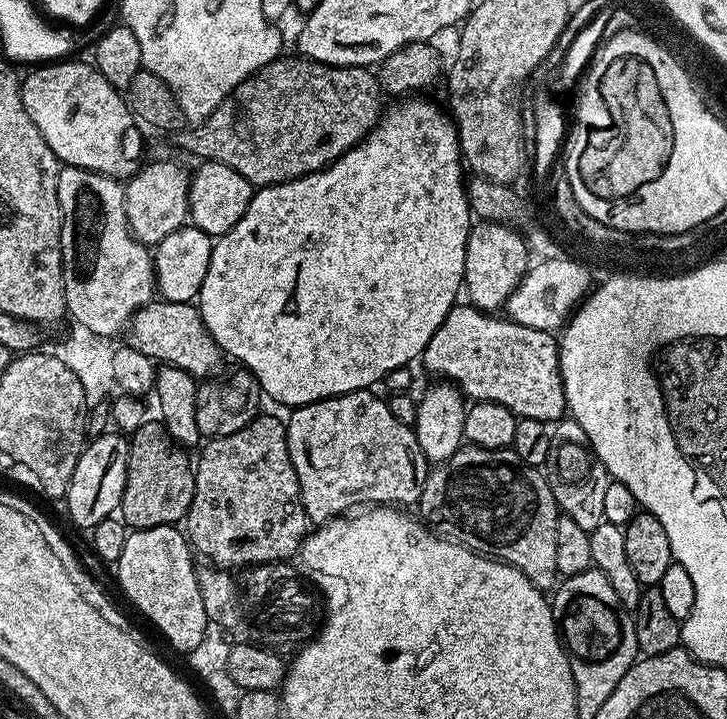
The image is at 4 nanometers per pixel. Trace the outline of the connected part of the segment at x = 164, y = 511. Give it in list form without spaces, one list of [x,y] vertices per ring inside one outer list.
[[[146,422],[128,441],[126,486],[122,490],[119,515],[129,529],[179,525],[187,517],[196,493],[196,473],[189,453],[159,422]]]

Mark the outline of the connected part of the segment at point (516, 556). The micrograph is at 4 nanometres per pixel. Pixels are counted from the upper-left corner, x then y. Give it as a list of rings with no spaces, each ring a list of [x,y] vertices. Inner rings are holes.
[[[462,446],[448,460],[443,460],[429,471],[418,501],[419,508],[423,523],[437,536],[522,570],[522,574],[526,574],[526,578],[530,578],[538,589],[548,590],[557,583],[558,522],[562,513],[556,507],[556,499],[543,471],[522,462],[511,448],[486,450]]]

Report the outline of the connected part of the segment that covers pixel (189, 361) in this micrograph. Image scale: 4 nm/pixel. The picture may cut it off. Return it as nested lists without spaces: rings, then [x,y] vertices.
[[[163,298],[153,299],[135,313],[126,329],[127,336],[127,347],[138,350],[140,354],[146,354],[154,362],[178,366],[197,380],[215,375],[221,360],[224,359],[223,352],[207,332],[199,309],[193,303],[174,303]]]

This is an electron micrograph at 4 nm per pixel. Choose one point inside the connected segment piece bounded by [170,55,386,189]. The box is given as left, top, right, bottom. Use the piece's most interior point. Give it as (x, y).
(294, 117)

